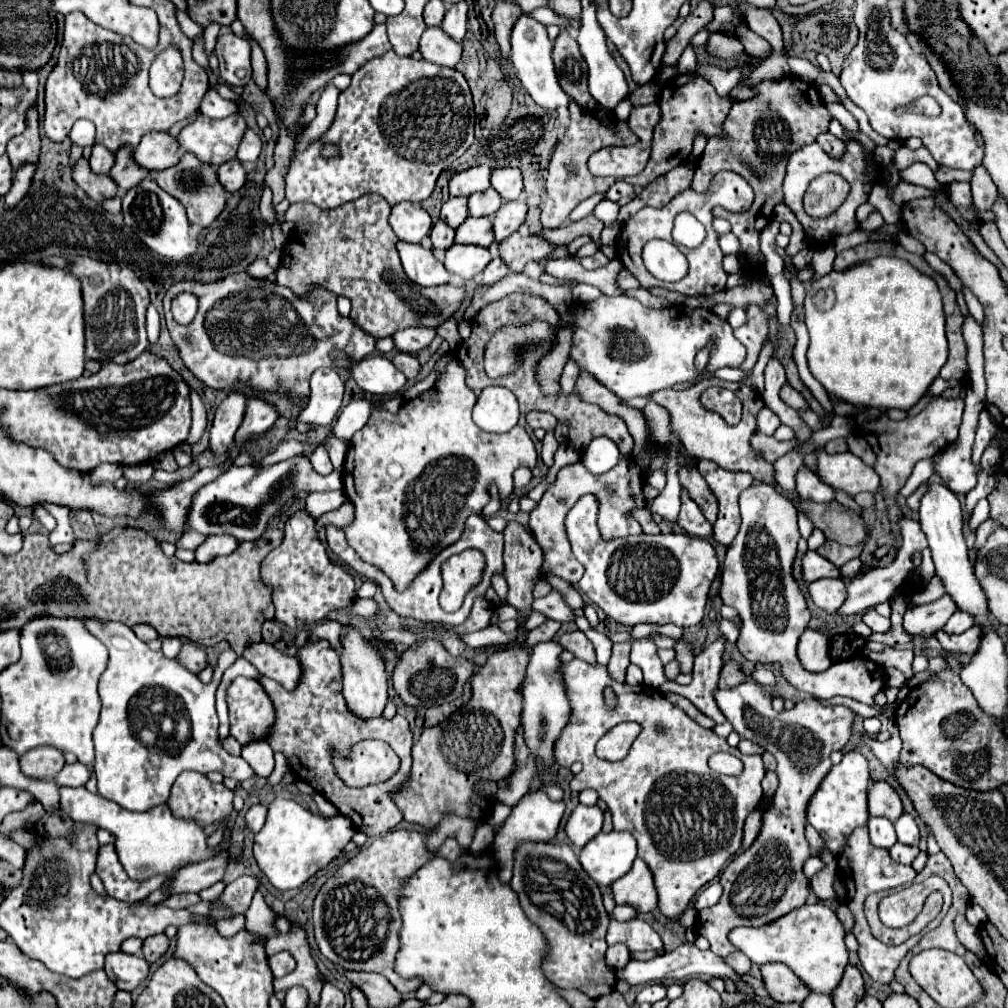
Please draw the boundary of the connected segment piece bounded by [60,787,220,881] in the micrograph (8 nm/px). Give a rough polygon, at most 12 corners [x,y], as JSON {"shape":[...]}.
{"shape":[[60,787],[60,809],[116,835],[136,881],[210,859],[204,827]]}

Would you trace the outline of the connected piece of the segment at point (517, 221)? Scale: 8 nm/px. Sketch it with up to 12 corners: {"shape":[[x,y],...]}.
{"shape":[[522,199],[502,203],[494,215],[496,243],[506,239],[526,219]]}

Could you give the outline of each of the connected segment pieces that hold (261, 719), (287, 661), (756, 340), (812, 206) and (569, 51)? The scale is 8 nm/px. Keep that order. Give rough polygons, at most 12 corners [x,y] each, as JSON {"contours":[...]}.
{"contours":[[[256,679],[228,687],[230,735],[264,739],[274,707]],[[252,643],[242,657],[260,675],[292,691],[302,675],[296,657],[270,643]],[[776,299],[760,309],[748,305],[748,323],[738,329],[746,347],[740,365],[752,369],[768,337],[768,317],[776,313]],[[838,173],[810,183],[804,211],[814,219],[832,215],[850,187]],[[562,29],[552,53],[558,83],[586,111],[586,63],[576,39]]]}

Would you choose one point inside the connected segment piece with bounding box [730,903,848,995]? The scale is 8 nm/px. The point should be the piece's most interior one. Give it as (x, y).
(810, 940)

